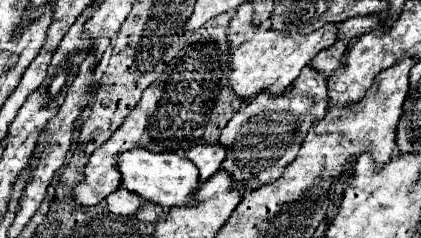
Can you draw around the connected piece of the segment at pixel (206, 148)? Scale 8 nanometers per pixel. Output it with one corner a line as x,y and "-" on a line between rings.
196,144
190,148
190,160
198,166
200,170
200,180
208,180
212,174
220,170
222,160
226,158
228,148
222,144

